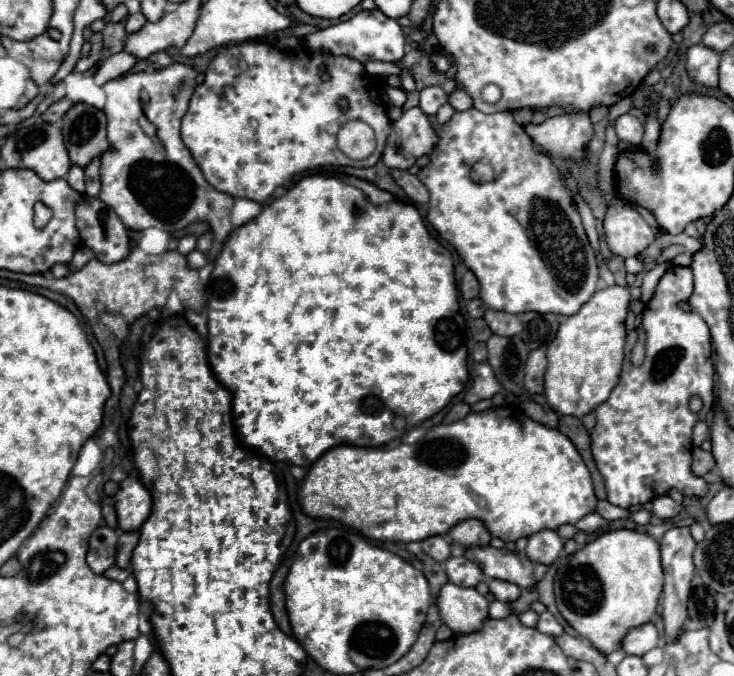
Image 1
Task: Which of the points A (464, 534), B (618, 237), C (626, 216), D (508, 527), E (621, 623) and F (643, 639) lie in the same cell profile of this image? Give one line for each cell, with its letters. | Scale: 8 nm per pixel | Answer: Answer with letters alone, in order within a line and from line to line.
A
B C
D
E
F

